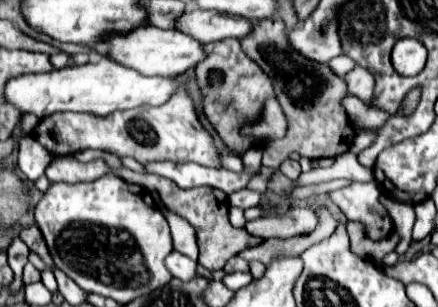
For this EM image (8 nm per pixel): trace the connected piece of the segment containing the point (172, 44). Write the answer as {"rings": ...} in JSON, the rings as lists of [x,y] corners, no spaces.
{"rings":[[[148,26],[148,28],[136,28],[136,32],[132,32],[132,36],[112,36],[112,40],[106,40],[110,44],[110,58],[136,68],[138,72],[144,72],[148,76],[176,76],[176,74],[184,74],[190,68],[196,68],[198,62],[202,62],[206,58],[206,50],[204,44],[198,42],[196,38],[180,32],[180,30],[162,30],[156,26]]]}

